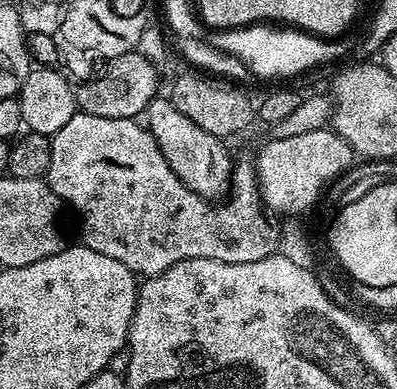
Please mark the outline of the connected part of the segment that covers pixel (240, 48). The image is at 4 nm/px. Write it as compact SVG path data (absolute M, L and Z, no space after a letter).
M262 16L251 20L251 24L238 28L233 33L235 45L230 45L230 52L235 56L247 56L251 48L259 48L259 64L249 69L250 75L264 76L267 80L275 80L278 76L295 76L314 64L323 64L331 60L337 54L337 48L333 42L317 42L312 36L308 36L301 26L297 26L295 20L269 20Z

